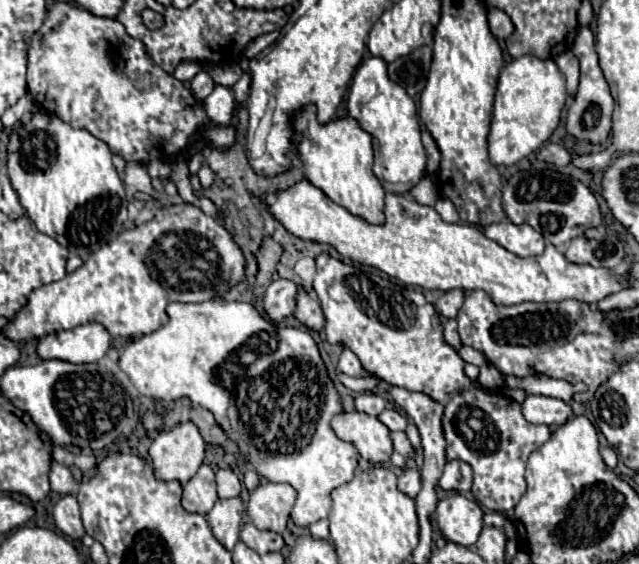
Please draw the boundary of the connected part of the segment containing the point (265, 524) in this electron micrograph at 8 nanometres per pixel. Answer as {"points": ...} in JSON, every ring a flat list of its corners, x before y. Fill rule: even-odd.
{"points":[[266,483,250,493,246,513,258,529,284,533,294,501,296,491,288,483]]}

